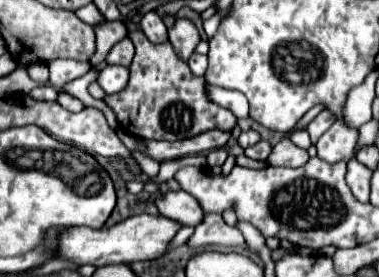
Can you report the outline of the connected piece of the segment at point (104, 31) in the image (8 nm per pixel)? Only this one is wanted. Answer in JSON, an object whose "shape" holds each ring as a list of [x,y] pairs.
{"shape":[[[103,21],[99,25],[93,27],[95,35],[99,39],[99,53],[95,53],[89,63],[91,65],[99,65],[101,61],[105,61],[105,55],[109,53],[109,47],[115,45],[117,41],[121,41],[127,35],[127,25],[123,21]]]}

